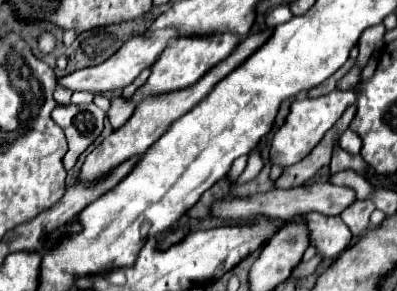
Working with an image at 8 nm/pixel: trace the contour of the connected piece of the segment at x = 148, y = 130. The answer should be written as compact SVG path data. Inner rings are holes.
M265 28L263 32L257 32L257 34L247 36L247 38L233 50L233 54L229 54L229 58L225 58L225 60L219 62L215 68L211 68L211 70L209 70L199 82L195 82L193 86L189 86L189 88L185 88L185 90L169 92L169 94L147 96L143 102L139 102L137 108L135 108L135 112L133 112L133 116L131 116L121 128L113 130L97 148L93 148L93 150L87 154L85 164L83 164L83 168L81 168L79 180L95 180L95 178L107 174L111 168L115 168L115 166L119 166L121 162L125 162L127 158L145 154L147 148L149 148L153 142L157 142L157 140L167 132L167 128L169 128L175 120L179 120L179 118L181 118L183 114L187 114L195 104L199 104L199 102L211 92L211 88L213 88L219 80L223 80L229 72L233 72L239 64L243 64L257 48L261 48L261 44L267 42L267 38L269 38L271 34L273 34L273 28Z

